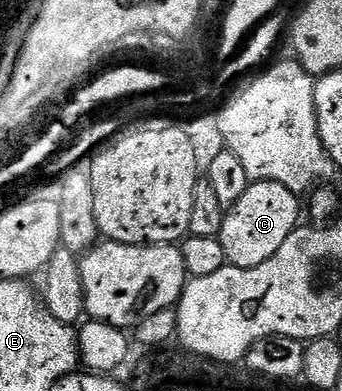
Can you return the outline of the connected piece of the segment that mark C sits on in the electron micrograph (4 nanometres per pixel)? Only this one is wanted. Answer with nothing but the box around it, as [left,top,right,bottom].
[218,181,301,269]

